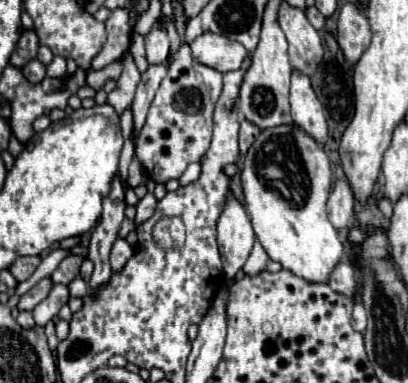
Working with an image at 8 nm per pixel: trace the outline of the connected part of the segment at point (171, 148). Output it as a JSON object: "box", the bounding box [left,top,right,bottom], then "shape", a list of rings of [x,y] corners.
{"box":[135,44,223,184],"shape":[[[183,44],[179,48],[179,52],[175,54],[175,60],[169,66],[167,76],[163,78],[163,82],[161,82],[161,86],[159,86],[159,90],[149,106],[147,122],[139,134],[139,142],[135,144],[135,156],[141,160],[147,178],[151,178],[159,184],[165,184],[171,178],[181,178],[181,174],[185,172],[185,168],[191,162],[201,160],[201,156],[207,152],[207,148],[211,144],[211,130],[213,130],[211,116],[213,116],[213,106],[221,94],[221,88],[223,88],[223,74],[213,70],[213,68],[207,68],[207,66],[193,62],[189,46]]]}

